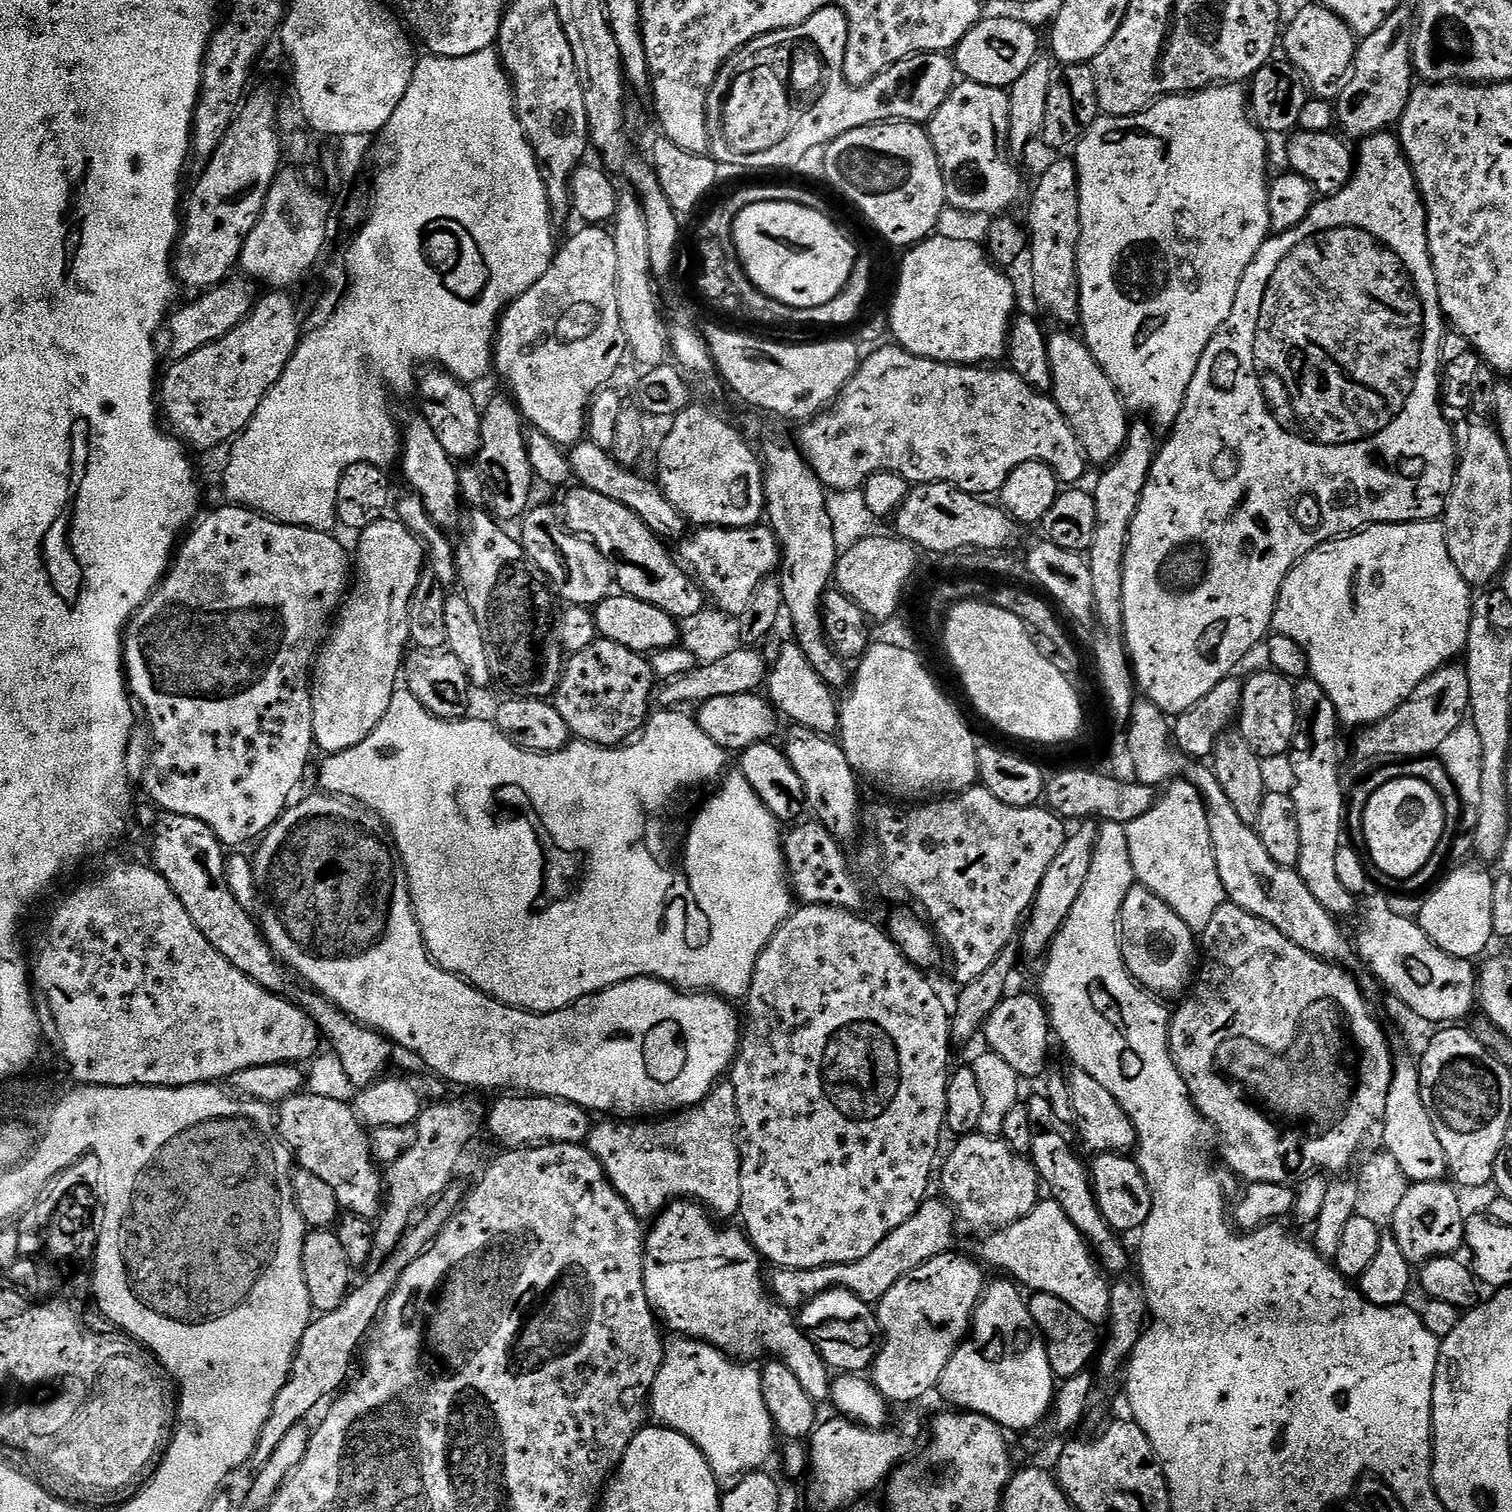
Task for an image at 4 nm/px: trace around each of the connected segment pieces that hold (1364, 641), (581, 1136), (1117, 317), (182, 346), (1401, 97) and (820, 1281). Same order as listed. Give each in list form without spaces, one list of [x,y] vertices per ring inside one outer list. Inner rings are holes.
[[[1439,519],[1415,520],[1413,524],[1374,524],[1360,531],[1346,536],[1338,536],[1334,540],[1328,540],[1318,545],[1314,550],[1306,553],[1298,563],[1288,571],[1288,576],[1282,582],[1282,590],[1278,594],[1278,602],[1274,610],[1272,628],[1279,635],[1290,638],[1302,646],[1302,650],[1308,659],[1308,671],[1311,679],[1322,686],[1324,693],[1334,702],[1336,713],[1341,725],[1348,724],[1355,730],[1363,729],[1369,724],[1376,724],[1385,720],[1402,702],[1418,690],[1418,686],[1426,678],[1441,671],[1452,659],[1463,657],[1468,646],[1468,627],[1472,621],[1474,607],[1473,589],[1458,574],[1458,566],[1454,566],[1454,558],[1450,558],[1450,550],[1446,546],[1446,534],[1443,523]]]
[[[504,1094],[486,1112],[486,1132],[505,1149],[526,1148],[541,1143],[581,1144],[592,1129],[591,1115],[574,1103],[558,1101],[551,1096]]]
[[[1234,83],[1217,84],[1210,88],[1204,88],[1200,92],[1186,92],[1178,96],[1166,96],[1163,100],[1158,100],[1155,104],[1150,105],[1145,112],[1139,112],[1133,116],[1106,116],[1100,114],[1089,129],[1084,132],[1084,136],[1077,140],[1074,145],[1078,190],[1080,191],[1080,241],[1078,242],[1080,322],[1078,328],[1082,333],[1085,346],[1090,350],[1090,354],[1094,354],[1100,369],[1106,374],[1106,378],[1110,378],[1110,382],[1116,387],[1121,398],[1124,399],[1124,407],[1132,414],[1141,412],[1139,415],[1151,421],[1157,429],[1164,428],[1163,430],[1168,430],[1175,424],[1178,414],[1184,405],[1186,390],[1190,390],[1190,382],[1194,378],[1194,370],[1198,370],[1198,362],[1202,362],[1202,354],[1206,350],[1206,346],[1212,341],[1214,334],[1218,334],[1218,330],[1224,325],[1226,318],[1230,318],[1230,310],[1234,310],[1234,298],[1238,294],[1238,286],[1240,285],[1242,274],[1246,274],[1246,266],[1250,266],[1250,262],[1254,262],[1254,254],[1258,254],[1261,246],[1270,239],[1272,223],[1270,222],[1268,206],[1268,185],[1270,183],[1270,175],[1268,176],[1268,140],[1269,137],[1260,131],[1260,128],[1254,123],[1250,115],[1247,91],[1239,83]]]
[[[244,276],[229,277],[224,280],[223,283],[217,284],[215,288],[207,289],[198,300],[194,301],[192,304],[184,307],[179,311],[177,309],[169,319],[168,331],[170,330],[170,350],[173,354],[173,359],[180,359],[182,357],[188,357],[194,352],[194,350],[201,349],[202,346],[206,346],[214,341],[220,340],[230,330],[236,329],[240,324],[251,315],[252,309],[255,307],[255,302],[258,298],[258,291],[256,292],[255,283],[250,281]]]
[[[1401,6],[1394,9],[1373,33],[1359,41],[1352,71],[1339,89],[1340,97],[1338,92],[1334,100],[1335,123],[1346,135],[1353,136],[1353,141],[1359,142],[1365,136],[1399,125],[1414,87],[1413,35],[1413,9],[1411,12],[1408,6]]]
[[[943,1198],[925,1199],[919,1210],[913,1214],[898,1230],[886,1234],[866,1258],[862,1258],[853,1264],[831,1264],[825,1268],[811,1268],[810,1270],[798,1270],[797,1268],[782,1268],[773,1271],[770,1276],[770,1288],[775,1299],[779,1300],[790,1310],[799,1309],[801,1306],[813,1300],[818,1294],[829,1292],[831,1288],[845,1288],[847,1292],[853,1292],[860,1300],[865,1300],[869,1306],[879,1304],[894,1286],[906,1274],[910,1274],[918,1266],[935,1256],[942,1256],[953,1251],[952,1243],[956,1240],[956,1224],[958,1217],[951,1204]]]

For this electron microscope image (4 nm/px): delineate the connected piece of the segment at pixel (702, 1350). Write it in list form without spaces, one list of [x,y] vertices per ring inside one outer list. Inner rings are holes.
[[[676,1336],[665,1343],[663,1364],[649,1393],[649,1407],[659,1425],[674,1429],[690,1438],[706,1458],[717,1479],[729,1480],[759,1471],[772,1454],[775,1424],[770,1418],[761,1386],[761,1371],[753,1365],[734,1361],[721,1350],[704,1341]]]

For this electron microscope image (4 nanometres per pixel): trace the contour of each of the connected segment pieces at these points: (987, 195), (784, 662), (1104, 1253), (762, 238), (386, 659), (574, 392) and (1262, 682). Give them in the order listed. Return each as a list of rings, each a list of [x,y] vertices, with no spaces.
[[[969,82],[957,83],[926,127],[942,166],[944,198],[949,209],[981,212],[987,218],[1012,210],[1008,208],[1014,207],[1020,196],[1020,172],[1011,164],[1013,161],[1008,151],[1008,93],[1005,89]]]
[[[790,642],[781,648],[767,673],[767,688],[769,692],[767,695],[774,708],[783,717],[785,715],[804,727],[801,729],[827,737],[839,731],[840,716],[837,697],[834,698],[833,689],[812,668],[807,656],[803,654],[797,643]]]
[[[1040,1094],[1031,1099],[1027,1099],[1028,1113],[1030,1114],[1032,1129],[1032,1142],[1030,1150],[1030,1159],[1036,1168],[1036,1175],[1040,1177],[1043,1187],[1050,1191],[1051,1199],[1055,1200],[1058,1206],[1074,1222],[1074,1226],[1084,1235],[1085,1240],[1094,1245],[1098,1253],[1099,1263],[1103,1271],[1108,1274],[1124,1274],[1128,1268],[1128,1252],[1116,1240],[1108,1240],[1110,1229],[1103,1218],[1102,1210],[1099,1209],[1099,1203],[1093,1192],[1092,1178],[1090,1168],[1087,1163],[1076,1157],[1076,1152],[1072,1149],[1072,1144],[1060,1132],[1051,1132],[1048,1127],[1054,1124],[1051,1104],[1047,1095]]]
[[[768,201],[758,202],[757,204],[746,206],[744,210],[738,214],[736,221],[733,222],[731,247],[734,249],[735,255],[738,257],[743,273],[748,277],[763,295],[769,296],[770,299],[776,300],[778,303],[784,303],[786,306],[794,308],[813,308],[814,306],[822,306],[826,302],[830,302],[841,290],[846,286],[846,282],[850,278],[850,274],[854,270],[858,253],[852,245],[852,240],[831,220],[828,216],[823,216],[820,208],[808,208],[806,205],[795,204],[792,201]]]
[[[398,519],[378,520],[357,538],[347,598],[317,651],[310,677],[314,742],[327,755],[352,749],[385,717],[411,643],[409,610],[413,594],[426,568],[424,545]]]
[[[604,226],[581,229],[557,247],[546,274],[505,308],[494,341],[495,375],[508,380],[507,391],[523,419],[559,446],[573,446],[585,439],[586,413],[592,399],[613,383],[620,363],[629,355],[622,318],[618,318],[618,258],[614,255],[614,238]]]
[[[1256,672],[1243,681],[1238,713],[1238,735],[1262,758],[1280,756],[1293,747],[1298,731],[1296,684],[1281,672]]]

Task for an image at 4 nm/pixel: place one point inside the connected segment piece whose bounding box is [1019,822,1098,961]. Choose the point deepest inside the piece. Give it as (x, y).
(1063, 882)

